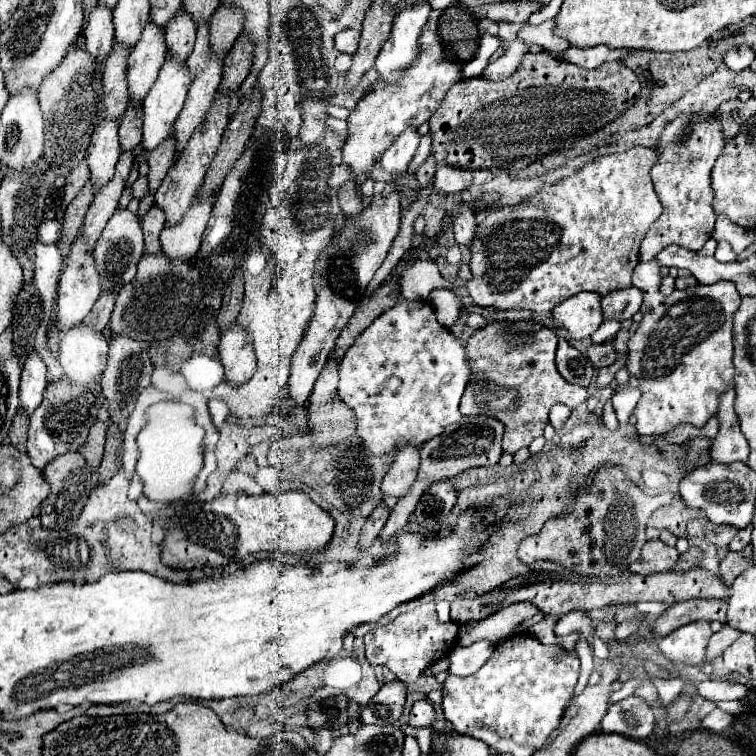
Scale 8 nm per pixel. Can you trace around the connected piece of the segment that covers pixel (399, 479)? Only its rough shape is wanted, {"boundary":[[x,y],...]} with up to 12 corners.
{"boundary":[[401,447],[381,483],[383,495],[407,495],[419,447]]}

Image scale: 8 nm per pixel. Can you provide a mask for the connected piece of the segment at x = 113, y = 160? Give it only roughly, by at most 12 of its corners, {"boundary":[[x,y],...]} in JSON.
{"boundary":[[101,119],[87,149],[91,181],[101,187],[121,153],[119,121]]}

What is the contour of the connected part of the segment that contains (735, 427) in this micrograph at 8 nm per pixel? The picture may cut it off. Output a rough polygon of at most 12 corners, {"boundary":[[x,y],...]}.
{"boundary":[[735,389],[719,395],[715,463],[747,461],[749,443],[739,429]]}

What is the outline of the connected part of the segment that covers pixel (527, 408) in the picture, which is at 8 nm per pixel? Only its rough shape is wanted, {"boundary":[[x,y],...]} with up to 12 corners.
{"boundary":[[489,321],[461,415],[505,425],[503,451],[543,435],[549,409],[587,389],[555,367],[557,333]]}

